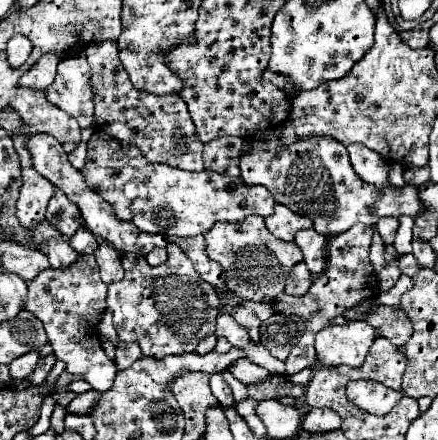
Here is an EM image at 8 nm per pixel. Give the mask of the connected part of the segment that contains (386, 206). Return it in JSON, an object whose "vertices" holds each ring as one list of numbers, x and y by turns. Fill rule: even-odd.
{"vertices":[[269,127,251,137,251,149,241,155,241,171,245,185,263,185,271,191,273,199,295,213,313,217,313,227,325,237,335,237,355,223,377,223,379,217,421,213,417,189,387,187,383,191,367,185,353,171,347,147,333,137,307,137,291,145,281,143,279,127]]}

